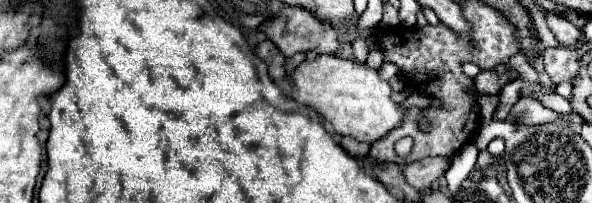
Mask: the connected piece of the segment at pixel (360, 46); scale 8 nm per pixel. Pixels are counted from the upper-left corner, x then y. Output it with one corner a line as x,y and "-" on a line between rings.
355,38
355,40
351,42
351,46
353,46
355,58
357,58
359,62
365,62
365,58
367,58
367,54
369,54
369,48
367,48
365,38

